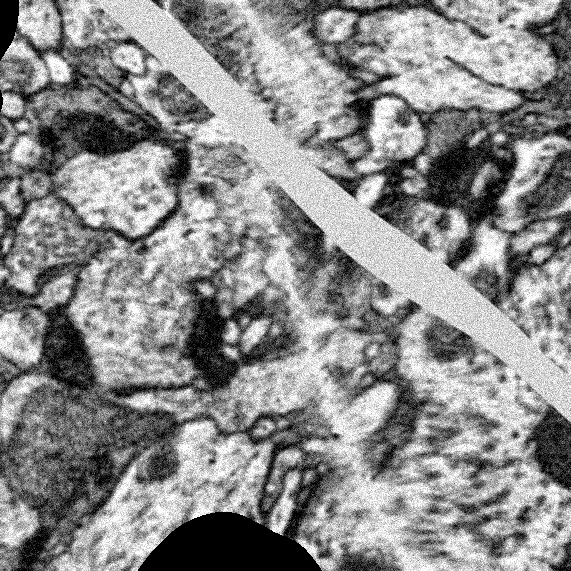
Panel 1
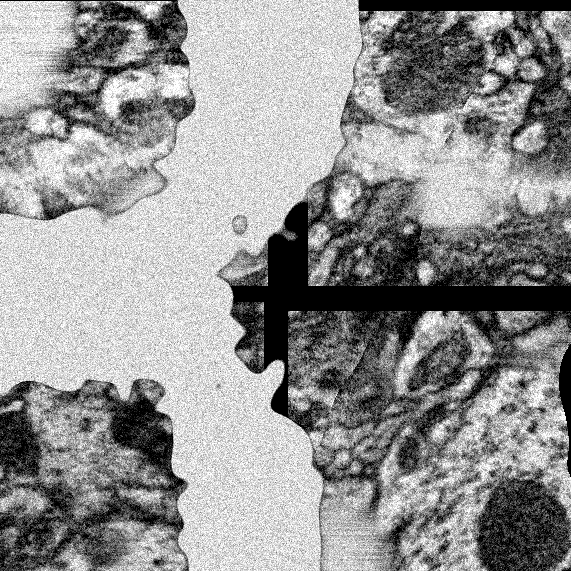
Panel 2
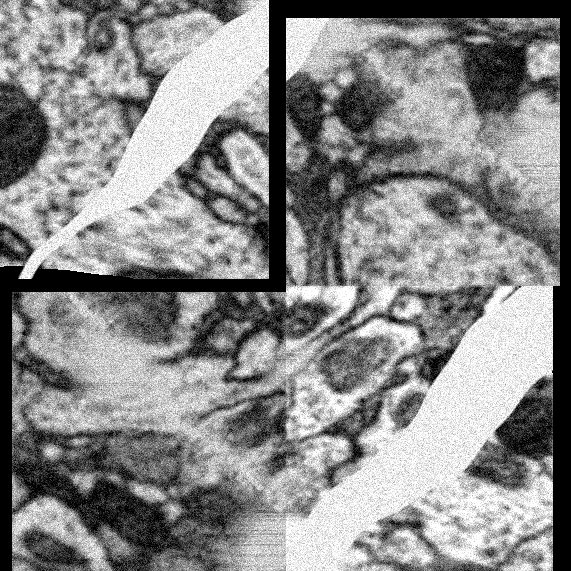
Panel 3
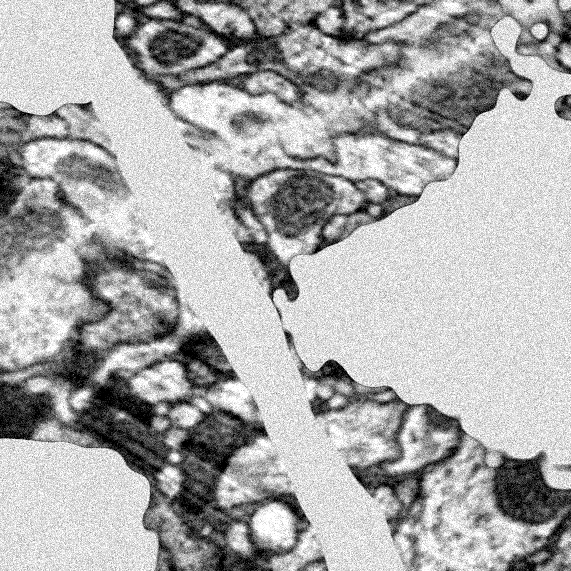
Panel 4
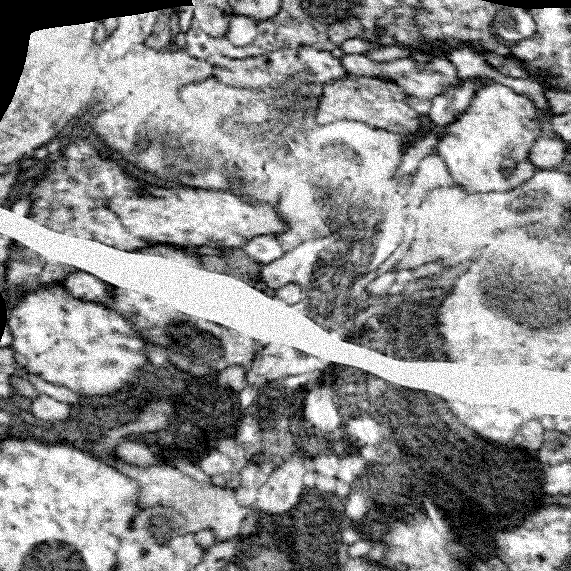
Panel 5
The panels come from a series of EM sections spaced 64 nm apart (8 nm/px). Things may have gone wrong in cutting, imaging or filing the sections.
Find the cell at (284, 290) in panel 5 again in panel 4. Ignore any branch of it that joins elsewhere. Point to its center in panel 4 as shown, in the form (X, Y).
(334, 227)

